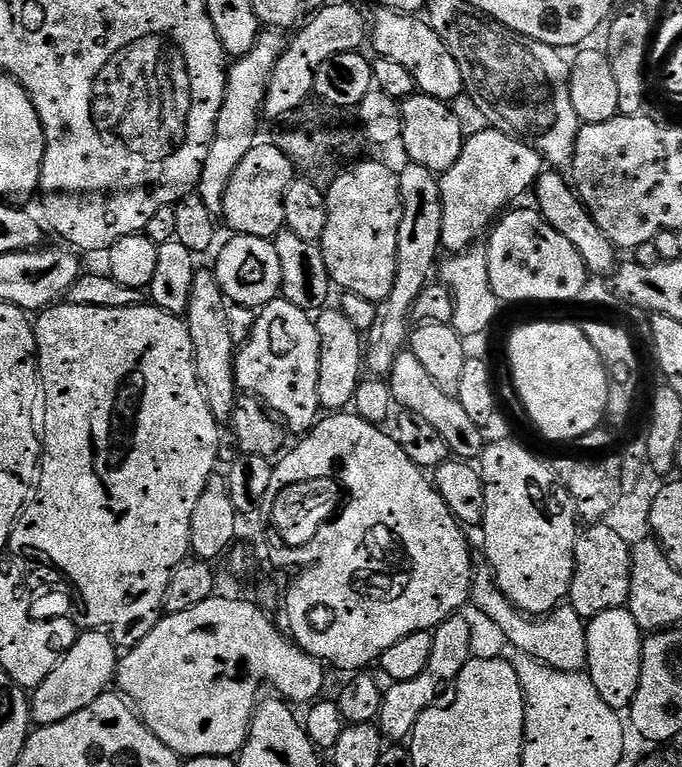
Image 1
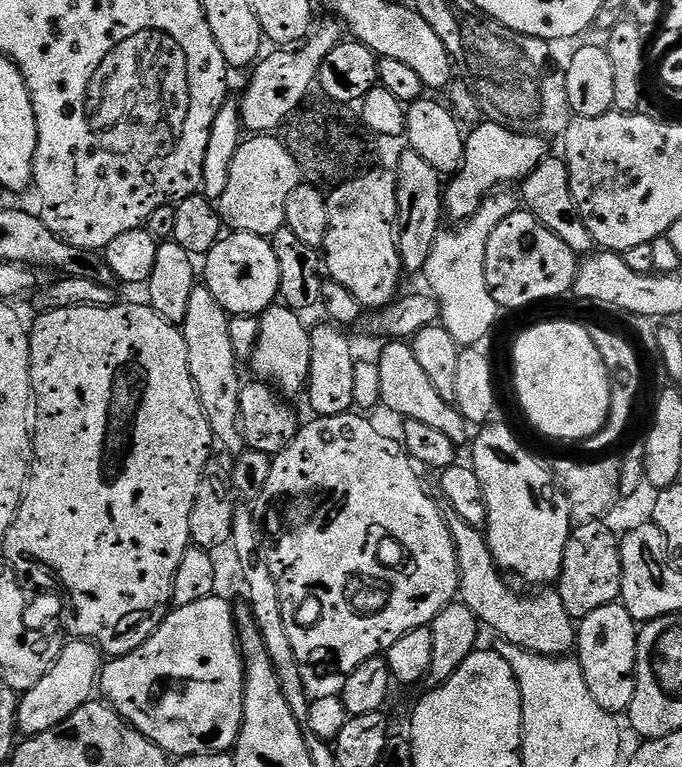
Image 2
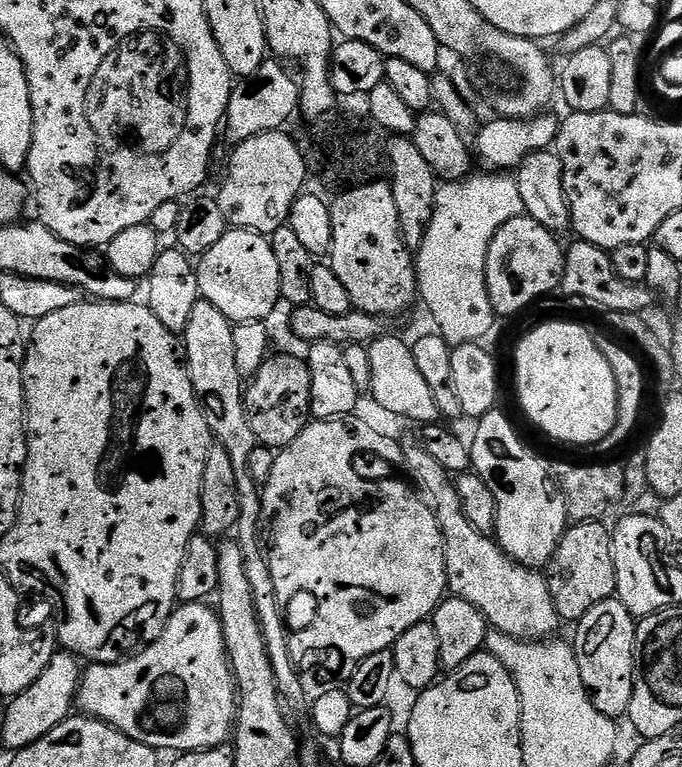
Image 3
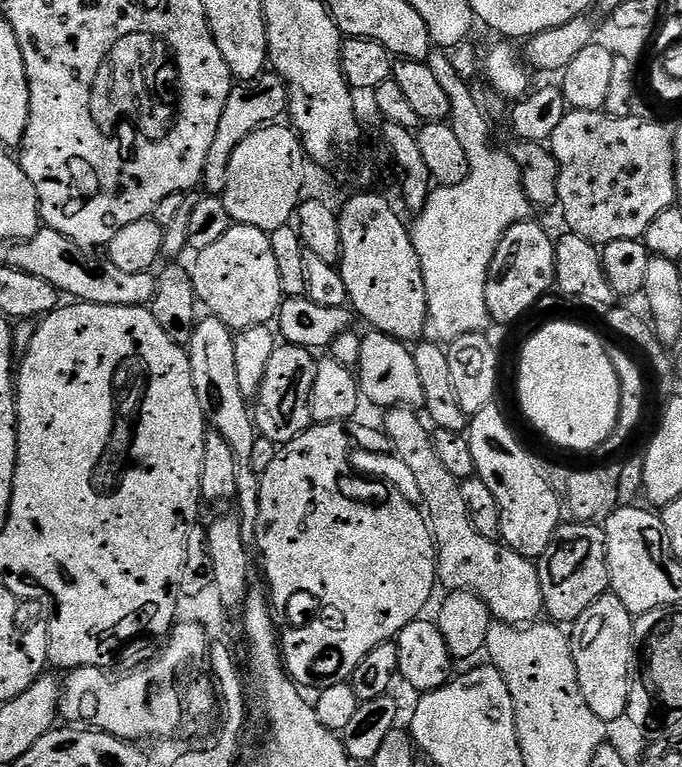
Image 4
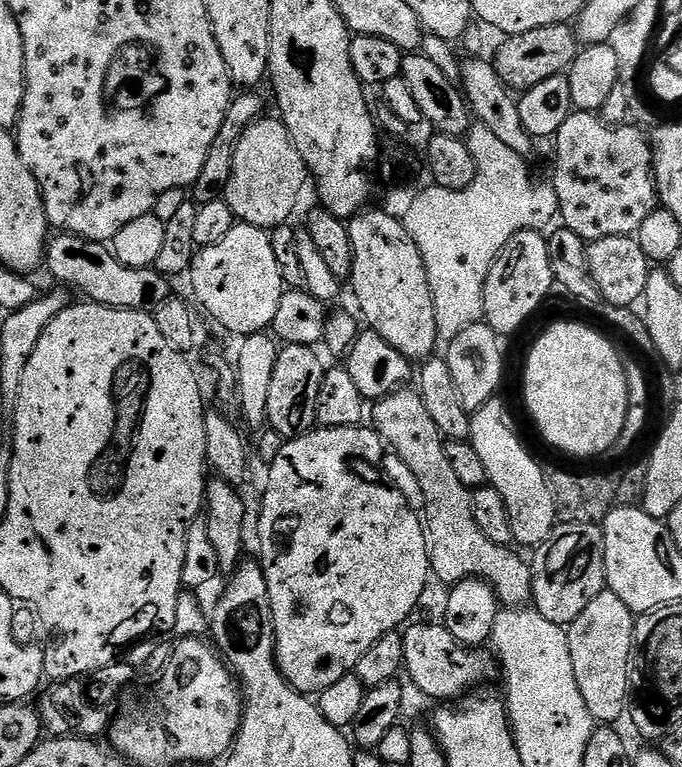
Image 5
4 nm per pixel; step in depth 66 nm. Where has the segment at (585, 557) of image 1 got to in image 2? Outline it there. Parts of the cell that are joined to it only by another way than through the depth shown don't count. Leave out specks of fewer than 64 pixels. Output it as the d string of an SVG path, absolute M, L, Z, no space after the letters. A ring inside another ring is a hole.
M604 522L573 527L558 581L558 591L562 606L566 606L566 614L570 614L577 622L584 620L594 614L594 610L602 610L602 606L617 603L621 590L622 558L617 533L612 532Z

